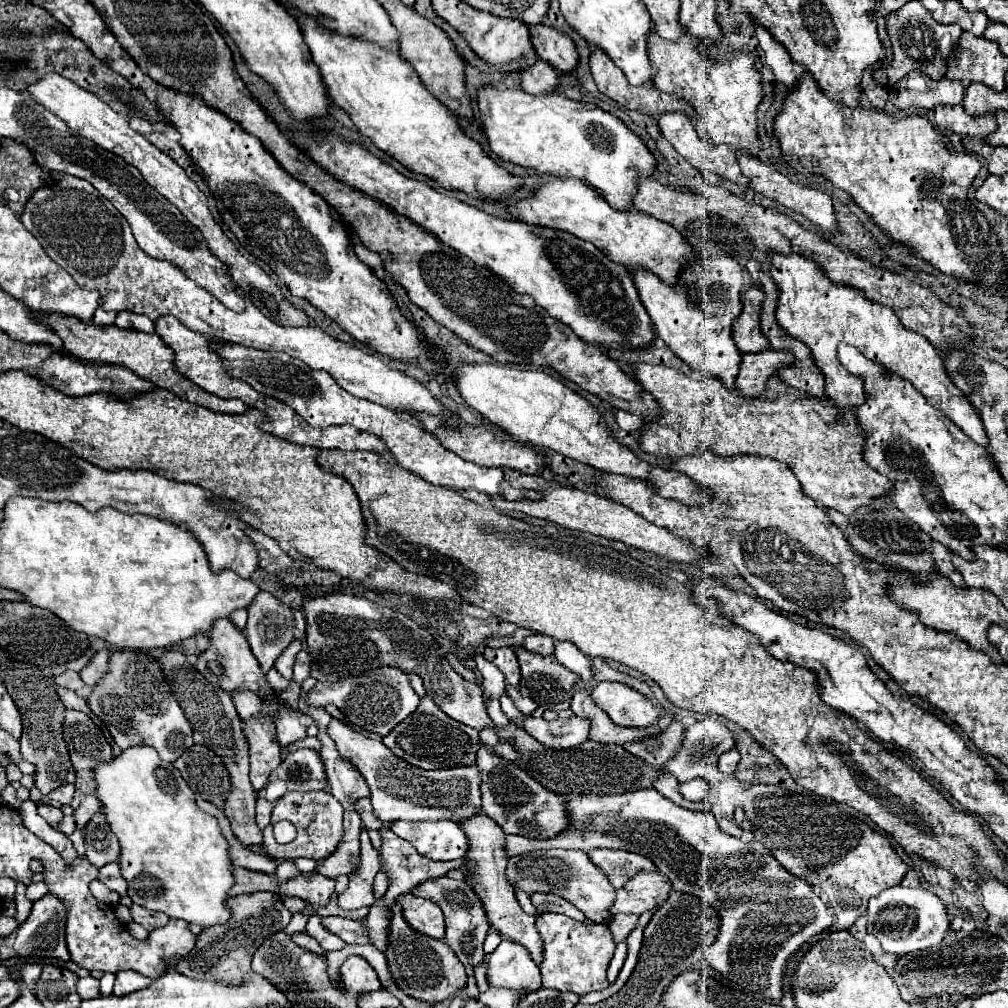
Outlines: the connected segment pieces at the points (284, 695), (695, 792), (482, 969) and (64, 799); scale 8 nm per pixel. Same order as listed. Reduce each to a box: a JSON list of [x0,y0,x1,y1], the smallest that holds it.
[[280,680,301,707],[680,779,708,801],[474,962,489,993],[48,785,74,803]]

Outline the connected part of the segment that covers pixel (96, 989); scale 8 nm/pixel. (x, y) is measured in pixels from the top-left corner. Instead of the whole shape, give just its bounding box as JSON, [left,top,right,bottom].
[78,977,100,999]

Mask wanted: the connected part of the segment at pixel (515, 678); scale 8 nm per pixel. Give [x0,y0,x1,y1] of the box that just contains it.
[484,647,520,687]

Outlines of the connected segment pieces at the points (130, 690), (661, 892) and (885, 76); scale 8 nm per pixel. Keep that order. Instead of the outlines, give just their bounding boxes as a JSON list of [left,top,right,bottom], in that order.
[[88,651,194,763],[608,873,672,917],[872,1,962,87]]

